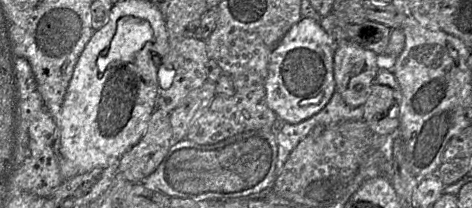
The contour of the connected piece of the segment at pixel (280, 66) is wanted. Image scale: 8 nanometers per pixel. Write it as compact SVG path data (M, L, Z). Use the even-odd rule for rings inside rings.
M301 18L272 51L265 81L266 101L281 123L300 123L329 102L335 91L334 49L333 40L317 21Z

